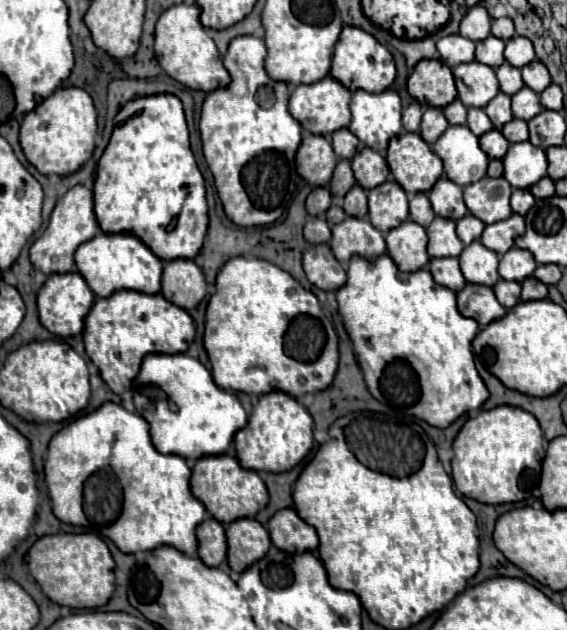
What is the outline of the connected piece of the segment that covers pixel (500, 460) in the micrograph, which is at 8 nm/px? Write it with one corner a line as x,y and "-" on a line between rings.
496,406
466,420
454,440
452,480
460,494
484,504
520,502
540,480
544,434
530,412
516,406

